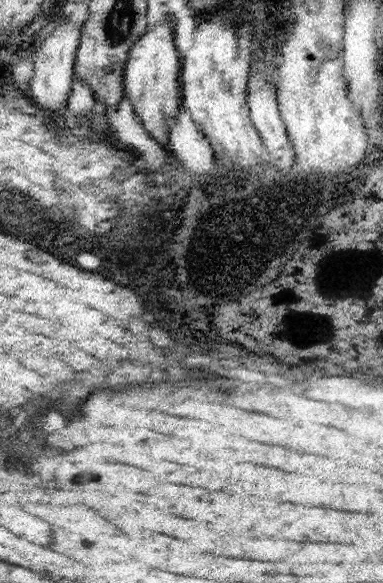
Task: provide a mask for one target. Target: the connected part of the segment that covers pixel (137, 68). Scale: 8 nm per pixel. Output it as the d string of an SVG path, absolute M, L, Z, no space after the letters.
M163 19L161 23L155 23L145 35L139 37L139 41L131 47L129 59L123 67L123 99L129 99L133 111L139 115L141 125L145 131L149 131L149 137L167 145L169 125L167 121L173 119L181 109L181 55L175 51L173 45L173 21Z

